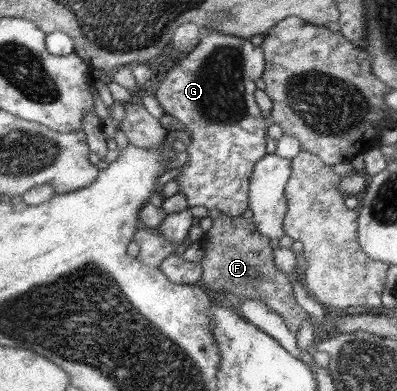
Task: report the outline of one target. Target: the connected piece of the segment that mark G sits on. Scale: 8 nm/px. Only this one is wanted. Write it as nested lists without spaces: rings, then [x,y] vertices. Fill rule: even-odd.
[[[211,32],[203,35],[199,44],[193,48],[193,50],[186,53],[185,58],[179,61],[176,66],[170,67],[166,72],[165,77],[161,78],[159,81],[159,88],[155,92],[157,100],[160,102],[164,109],[164,112],[174,116],[182,122],[185,126],[185,131],[191,134],[191,144],[187,146],[181,146],[188,152],[189,160],[183,164],[180,174],[175,177],[175,180],[179,182],[181,186],[180,193],[184,194],[187,198],[188,207],[203,206],[207,211],[216,209],[217,211],[223,212],[231,217],[240,216],[243,212],[248,210],[248,185],[249,177],[253,172],[253,167],[257,164],[257,161],[261,160],[265,156],[265,133],[267,133],[268,124],[266,119],[263,118],[261,110],[257,102],[255,102],[255,96],[253,93],[257,90],[255,85],[255,80],[262,78],[263,71],[265,70],[265,59],[261,46],[255,46],[251,43],[250,39],[245,39],[243,37],[233,36],[223,34],[221,32]]]

